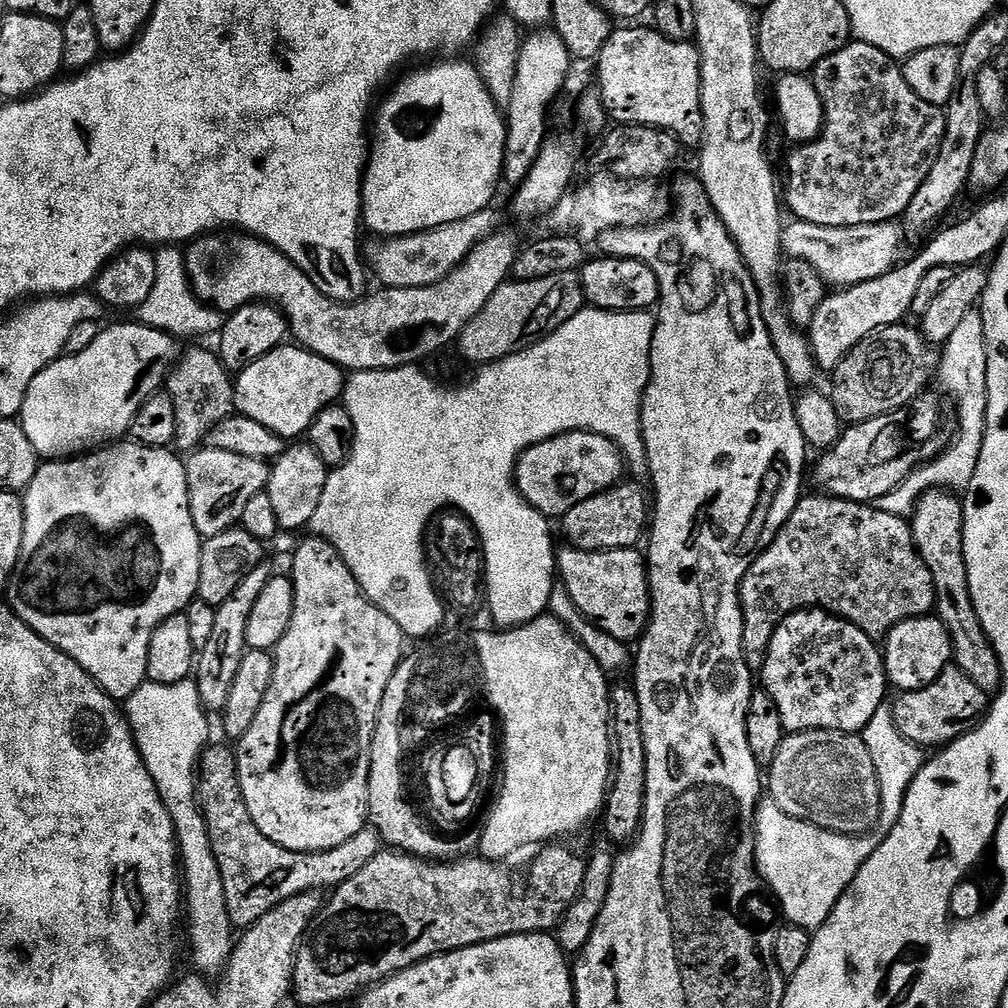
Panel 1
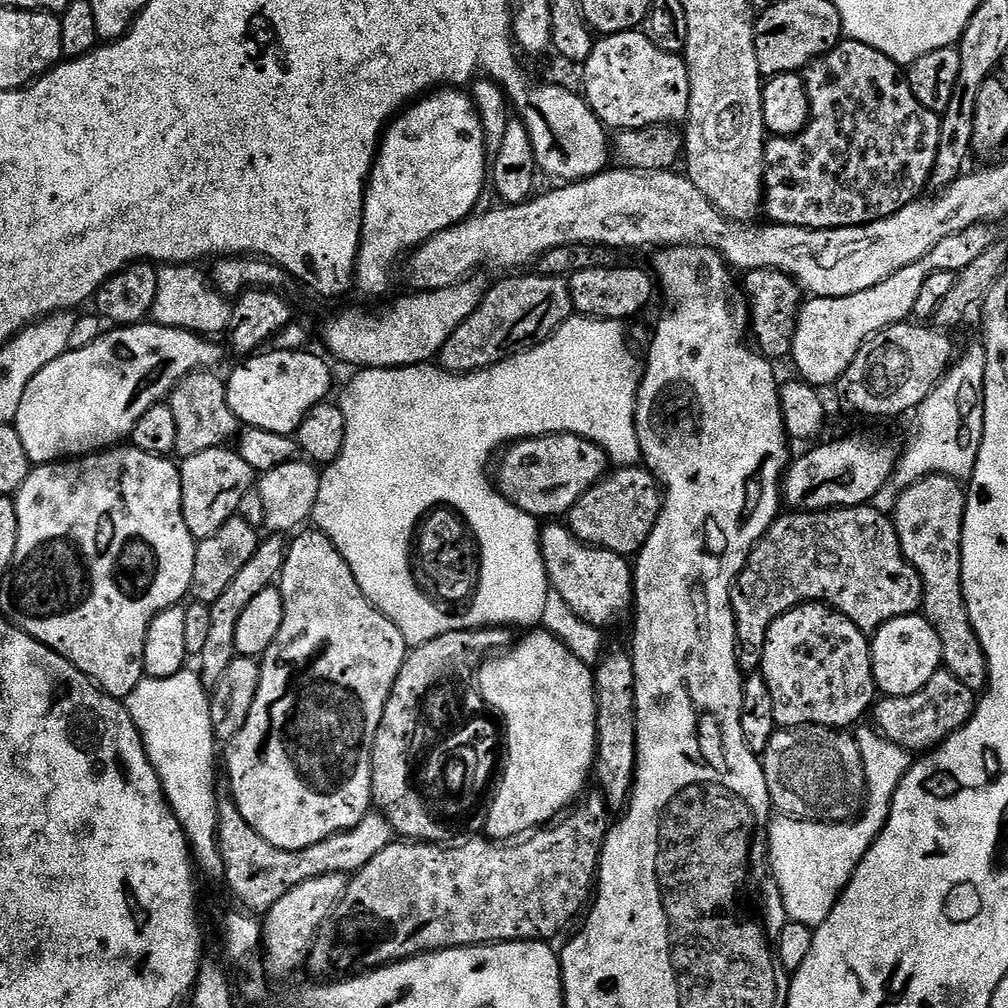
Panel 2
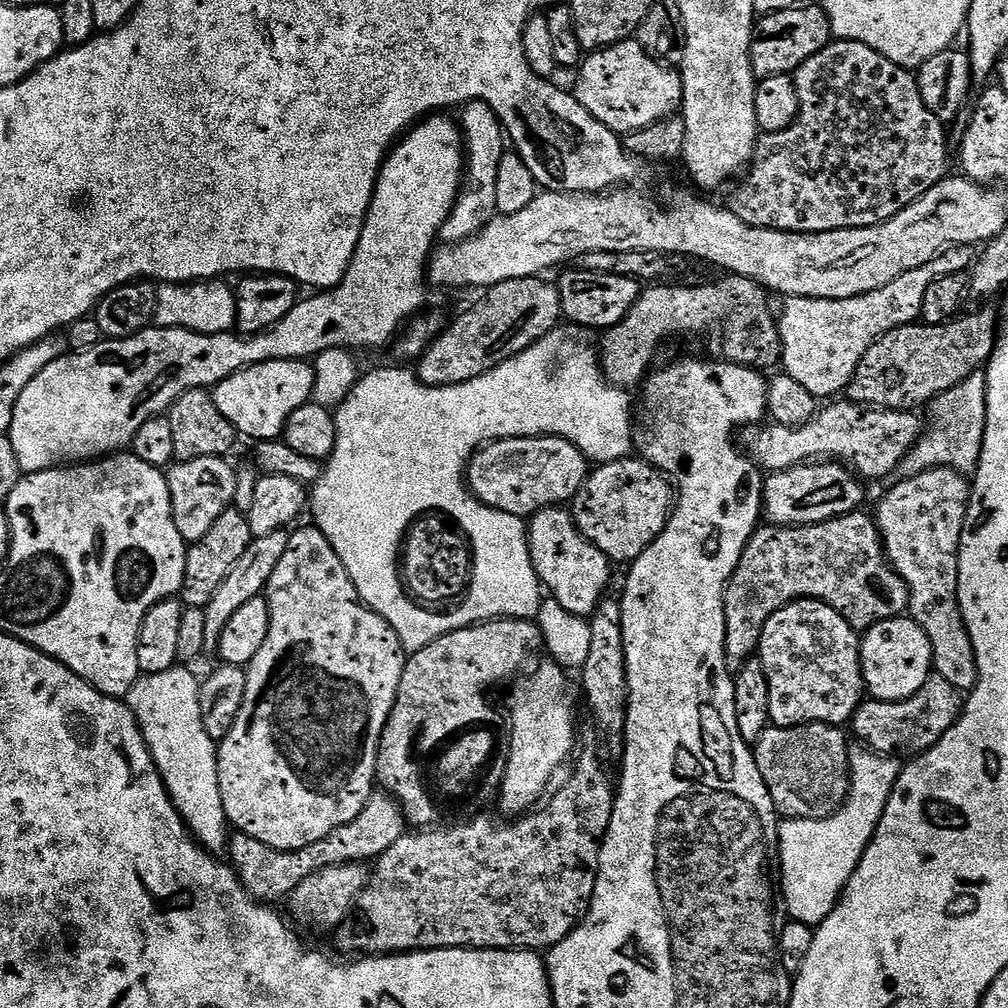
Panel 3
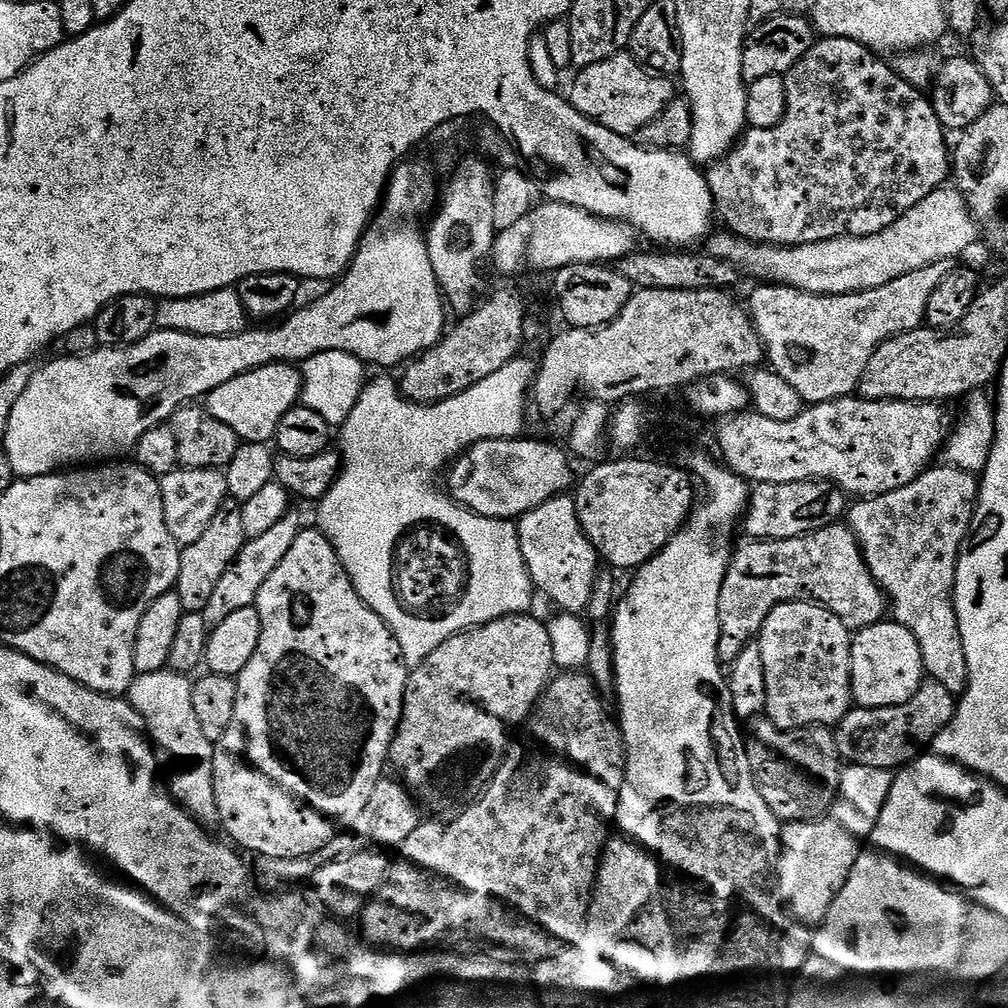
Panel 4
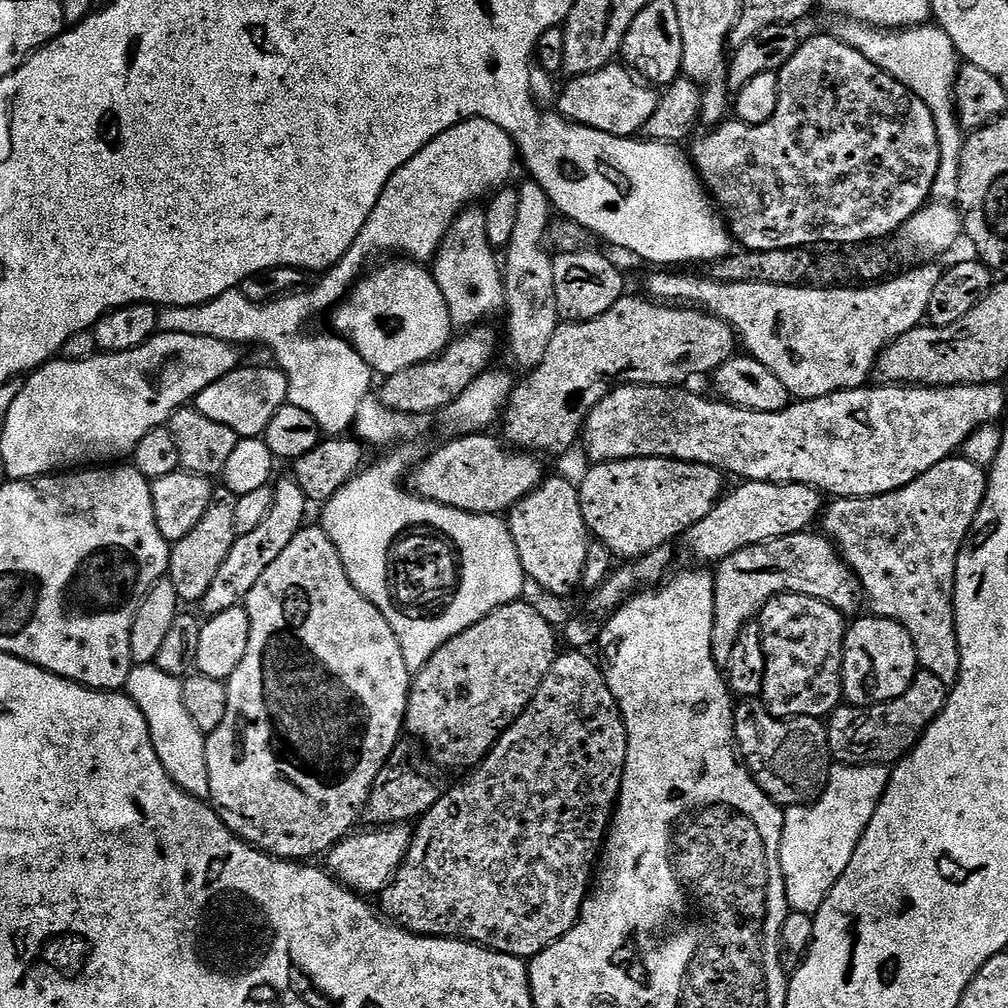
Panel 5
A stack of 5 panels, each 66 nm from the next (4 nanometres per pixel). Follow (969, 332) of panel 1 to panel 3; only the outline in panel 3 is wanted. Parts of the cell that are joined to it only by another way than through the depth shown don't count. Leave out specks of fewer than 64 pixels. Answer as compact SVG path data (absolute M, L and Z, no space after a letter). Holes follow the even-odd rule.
M983 371L966 378L958 386L946 390L927 409L926 427L910 451L904 456L894 476L897 481L909 480L919 472L929 472L931 468L952 468L965 474L975 473L980 464L982 442L986 430L986 390L988 381Z

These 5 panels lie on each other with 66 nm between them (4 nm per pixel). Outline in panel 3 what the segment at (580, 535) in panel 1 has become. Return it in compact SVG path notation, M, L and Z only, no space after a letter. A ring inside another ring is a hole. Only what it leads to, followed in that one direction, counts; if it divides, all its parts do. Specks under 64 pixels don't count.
M629 458L593 467L582 482L576 497L570 501L572 520L576 523L577 530L594 547L602 550L602 554L606 554L609 562L616 563L617 560L618 563L624 564L623 566L631 565L632 561L638 559L656 541L658 534L662 534L666 522L672 517L673 507L673 481L660 469L639 458Z

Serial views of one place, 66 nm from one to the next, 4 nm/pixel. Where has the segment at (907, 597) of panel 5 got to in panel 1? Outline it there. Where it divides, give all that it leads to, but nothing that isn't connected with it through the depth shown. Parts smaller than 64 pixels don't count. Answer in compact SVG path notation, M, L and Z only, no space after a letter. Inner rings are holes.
M948 490L925 492L916 503L916 510L910 517L910 523L916 549L919 550L922 562L926 562L926 566L934 578L934 590L936 591L934 612L944 623L952 639L952 658L955 667L960 668L962 674L966 674L966 678L970 678L970 682L974 682L974 686L978 686L978 690L989 694L999 692L1002 683L1000 659L990 638L986 638L986 630L982 630L982 622L978 622L978 614L974 610L968 589L966 558L964 557L964 506L961 497Z

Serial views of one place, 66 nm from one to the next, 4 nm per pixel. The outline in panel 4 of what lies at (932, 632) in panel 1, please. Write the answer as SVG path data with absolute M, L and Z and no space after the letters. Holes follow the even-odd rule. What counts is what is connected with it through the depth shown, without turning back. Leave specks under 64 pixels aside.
M881 622L860 629L852 638L850 674L852 699L861 708L898 706L902 702L910 702L926 679L918 638L914 638L906 626L895 622Z

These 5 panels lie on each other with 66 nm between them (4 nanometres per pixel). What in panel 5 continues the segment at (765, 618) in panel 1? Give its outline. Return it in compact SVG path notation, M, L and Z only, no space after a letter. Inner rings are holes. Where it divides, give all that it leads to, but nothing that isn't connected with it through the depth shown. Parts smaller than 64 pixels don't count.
M815 531L795 532L764 544L752 544L738 550L715 565L714 582L714 630L710 634L710 650L714 662L721 670L730 666L730 657L738 634L753 623L770 602L770 598L790 594L802 594L826 602L852 618L861 611L862 589L860 580L844 557L836 551L835 544L823 534Z

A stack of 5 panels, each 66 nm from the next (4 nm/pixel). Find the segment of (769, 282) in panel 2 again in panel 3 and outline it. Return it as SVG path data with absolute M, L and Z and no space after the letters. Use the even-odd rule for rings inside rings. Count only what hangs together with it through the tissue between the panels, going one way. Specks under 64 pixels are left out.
M728 274L720 279L724 280L718 281L717 284L700 284L697 288L676 288L680 286L675 283L657 283L655 286L645 287L640 293L638 302L634 302L630 314L626 314L622 322L618 322L603 333L604 345L602 343L599 345L598 355L608 381L617 388L625 390L632 390L636 383L637 387L653 367L651 364L656 351L663 346L664 340L670 339L671 336L701 336L705 346L708 347L707 355L717 362L741 364L757 370L769 370L768 368L774 367L775 364L777 367L780 333L774 312L768 309L769 289L750 278L741 276Z

